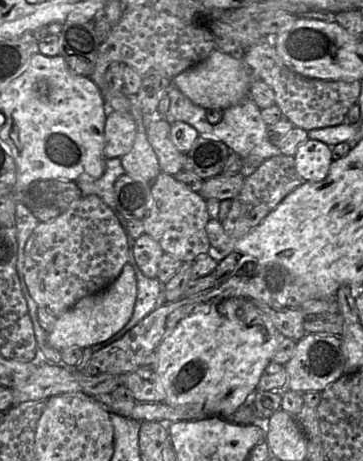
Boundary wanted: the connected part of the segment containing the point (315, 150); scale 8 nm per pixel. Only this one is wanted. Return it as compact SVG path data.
M313 139L299 145L294 157L298 174L307 182L325 179L332 164L332 147Z

